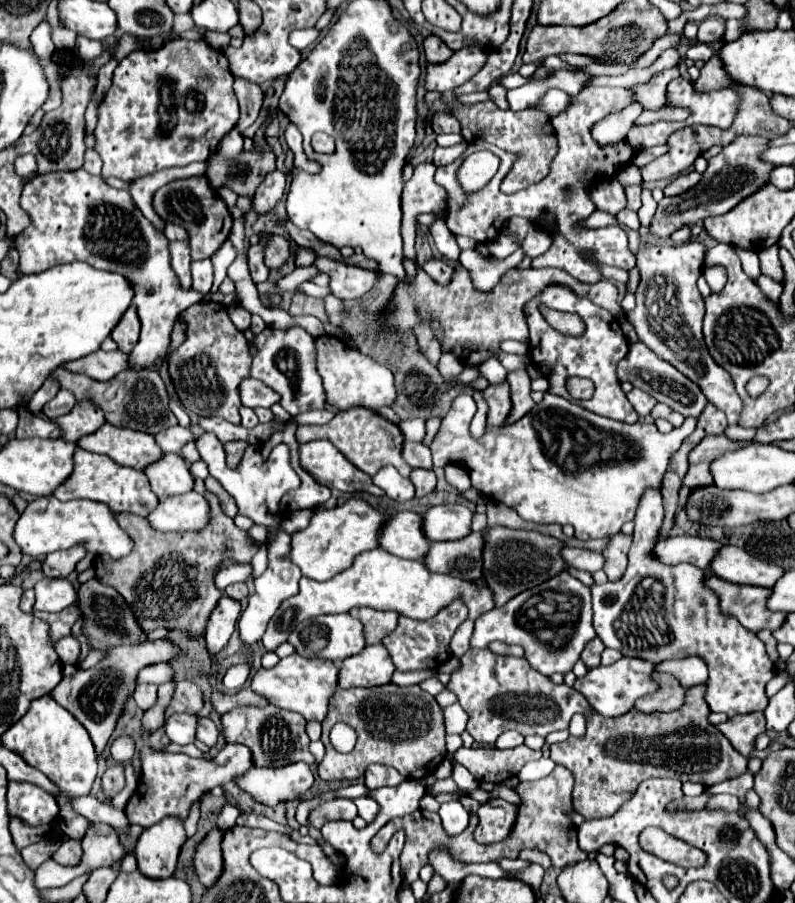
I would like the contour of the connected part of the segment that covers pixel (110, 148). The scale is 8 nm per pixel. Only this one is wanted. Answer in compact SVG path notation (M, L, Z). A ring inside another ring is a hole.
M178 39L178 41L170 41L168 45L164 45L162 49L158 51L132 51L126 59L120 61L120 65L116 67L114 71L114 77L112 77L112 87L108 89L104 101L100 103L98 107L98 125L94 129L94 139L96 139L96 153L100 155L100 159L104 161L104 167L102 167L102 177L118 177L118 179L136 179L136 177L142 177L142 175L152 175L160 169L168 169L168 167L186 167L194 161L206 161L210 157L210 153L214 153L218 149L218 143L220 139L232 131L238 123L238 117L240 117L240 109L238 109L238 99L236 99L236 93L234 93L234 77L228 69L228 61L224 57L222 51L216 51L212 49L210 45L206 45L204 41L188 41L188 39Z

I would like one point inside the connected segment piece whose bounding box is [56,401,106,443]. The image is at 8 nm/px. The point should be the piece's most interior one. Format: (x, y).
(85, 418)

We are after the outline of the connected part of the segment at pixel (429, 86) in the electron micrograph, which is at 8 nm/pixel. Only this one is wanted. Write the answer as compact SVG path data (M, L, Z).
M464 47L454 51L454 55L444 63L428 63L426 65L426 91L450 91L462 83L466 83L472 75L480 71L488 57L488 51L480 47Z

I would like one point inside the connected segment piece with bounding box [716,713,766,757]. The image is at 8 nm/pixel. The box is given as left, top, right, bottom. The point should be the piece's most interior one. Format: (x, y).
(741, 731)

